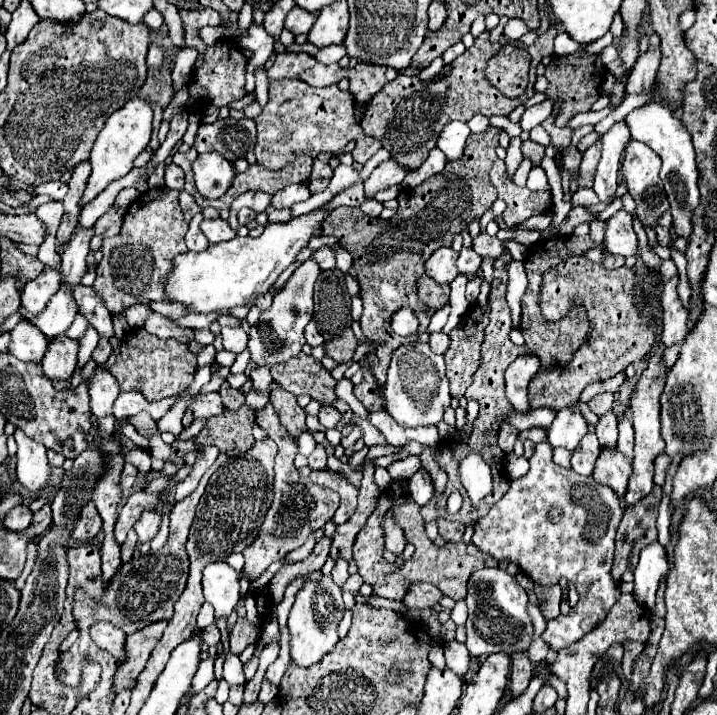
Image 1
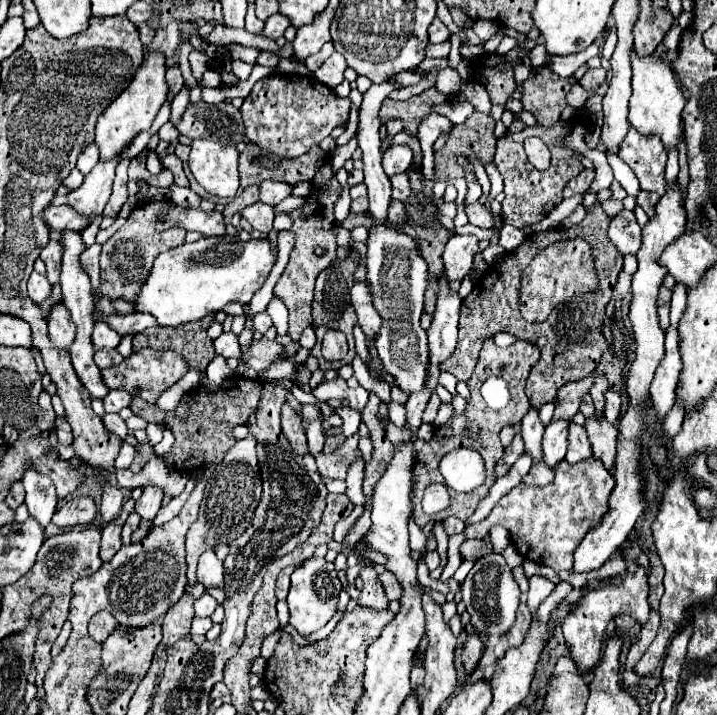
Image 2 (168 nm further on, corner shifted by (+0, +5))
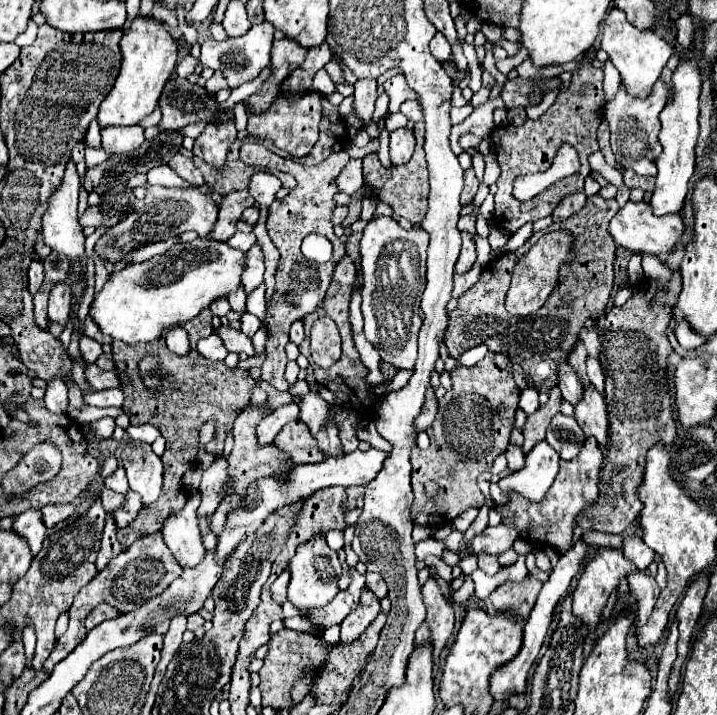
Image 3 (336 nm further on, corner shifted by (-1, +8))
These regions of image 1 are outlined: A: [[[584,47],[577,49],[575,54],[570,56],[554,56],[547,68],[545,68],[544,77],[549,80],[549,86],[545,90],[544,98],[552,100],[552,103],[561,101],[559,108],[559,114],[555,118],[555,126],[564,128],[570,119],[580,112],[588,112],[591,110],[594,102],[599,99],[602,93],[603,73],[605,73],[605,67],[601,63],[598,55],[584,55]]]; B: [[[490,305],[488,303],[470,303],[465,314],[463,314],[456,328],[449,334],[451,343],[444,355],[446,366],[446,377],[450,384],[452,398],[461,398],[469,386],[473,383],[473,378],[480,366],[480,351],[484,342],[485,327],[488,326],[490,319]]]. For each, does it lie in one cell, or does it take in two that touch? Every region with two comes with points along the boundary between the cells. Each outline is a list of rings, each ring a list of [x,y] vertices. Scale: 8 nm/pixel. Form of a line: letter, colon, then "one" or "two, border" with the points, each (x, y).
A: one
B: one

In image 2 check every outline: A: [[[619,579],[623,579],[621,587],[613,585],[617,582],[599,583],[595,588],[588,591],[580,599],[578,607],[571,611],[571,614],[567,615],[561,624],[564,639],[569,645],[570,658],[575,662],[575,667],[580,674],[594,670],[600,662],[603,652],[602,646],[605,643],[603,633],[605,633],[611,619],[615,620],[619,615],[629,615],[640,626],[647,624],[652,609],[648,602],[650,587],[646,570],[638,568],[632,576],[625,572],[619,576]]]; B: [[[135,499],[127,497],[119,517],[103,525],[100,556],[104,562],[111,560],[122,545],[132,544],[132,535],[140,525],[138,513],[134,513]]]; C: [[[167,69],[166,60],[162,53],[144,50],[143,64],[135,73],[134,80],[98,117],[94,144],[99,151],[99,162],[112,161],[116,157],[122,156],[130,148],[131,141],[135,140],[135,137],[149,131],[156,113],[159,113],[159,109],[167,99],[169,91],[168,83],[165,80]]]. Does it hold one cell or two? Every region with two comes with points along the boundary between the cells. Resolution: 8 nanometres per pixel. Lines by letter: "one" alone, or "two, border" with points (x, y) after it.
A: one
B: two, border (133, 512), (126, 517), (121, 527), (122, 544)
C: one

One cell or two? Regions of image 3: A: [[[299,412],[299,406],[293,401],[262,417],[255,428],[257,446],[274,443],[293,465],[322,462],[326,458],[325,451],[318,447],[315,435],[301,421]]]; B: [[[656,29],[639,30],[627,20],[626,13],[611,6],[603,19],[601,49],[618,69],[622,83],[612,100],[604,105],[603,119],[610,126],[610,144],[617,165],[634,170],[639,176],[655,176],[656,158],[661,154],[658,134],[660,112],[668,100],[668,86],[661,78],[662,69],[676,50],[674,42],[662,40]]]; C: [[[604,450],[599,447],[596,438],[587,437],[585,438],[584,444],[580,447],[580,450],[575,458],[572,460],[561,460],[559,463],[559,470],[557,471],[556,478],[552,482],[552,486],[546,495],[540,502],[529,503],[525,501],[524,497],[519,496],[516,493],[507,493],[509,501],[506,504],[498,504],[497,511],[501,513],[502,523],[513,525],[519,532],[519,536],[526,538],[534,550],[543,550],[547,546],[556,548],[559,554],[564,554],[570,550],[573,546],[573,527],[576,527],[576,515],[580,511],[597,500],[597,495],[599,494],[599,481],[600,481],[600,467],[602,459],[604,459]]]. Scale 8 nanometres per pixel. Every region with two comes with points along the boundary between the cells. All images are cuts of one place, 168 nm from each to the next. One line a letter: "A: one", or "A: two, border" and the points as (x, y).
A: two, border (298, 417), (292, 419), (275, 436), (274, 442)
B: two, border (660, 78), (644, 96), (632, 95), (622, 83)
C: one

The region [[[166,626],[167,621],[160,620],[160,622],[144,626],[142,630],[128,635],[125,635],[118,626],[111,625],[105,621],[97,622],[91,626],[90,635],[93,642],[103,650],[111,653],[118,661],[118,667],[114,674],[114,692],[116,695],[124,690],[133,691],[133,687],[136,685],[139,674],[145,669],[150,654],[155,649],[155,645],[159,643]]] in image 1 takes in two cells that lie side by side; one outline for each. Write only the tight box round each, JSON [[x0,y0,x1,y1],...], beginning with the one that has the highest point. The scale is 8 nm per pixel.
[[114,620,166,692],[90,621,126,661]]

